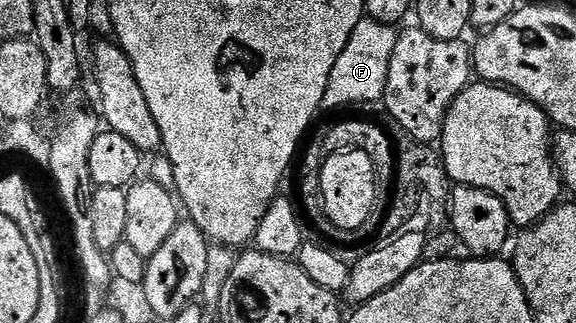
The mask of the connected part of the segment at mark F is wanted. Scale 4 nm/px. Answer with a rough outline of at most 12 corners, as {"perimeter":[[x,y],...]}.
{"perimeter":[[362,19],[331,67],[323,106],[380,102],[398,30]]}

